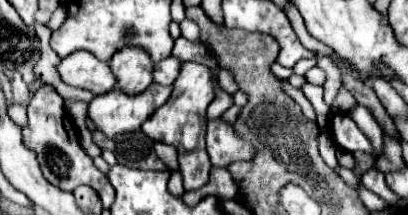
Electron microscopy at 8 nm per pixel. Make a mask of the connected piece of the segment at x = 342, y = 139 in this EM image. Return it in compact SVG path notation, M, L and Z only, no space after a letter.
M339 113L333 117L333 123L331 123L331 133L333 133L333 139L335 143L343 149L343 151L365 151L369 155L375 155L375 149L369 141L369 137L355 125L355 121L345 115L345 113Z

